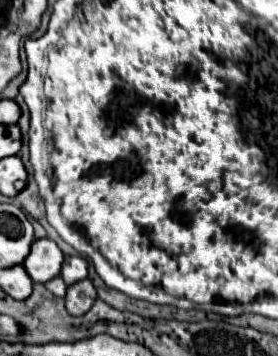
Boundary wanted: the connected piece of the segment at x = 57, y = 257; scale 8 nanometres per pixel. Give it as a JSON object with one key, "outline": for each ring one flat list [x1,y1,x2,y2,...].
{"outline":[[40,238,40,240,34,240,32,250,22,266,26,268,26,272,34,282,46,284,48,280,60,274,62,262,64,262,64,254,56,246,56,242,50,238]]}

